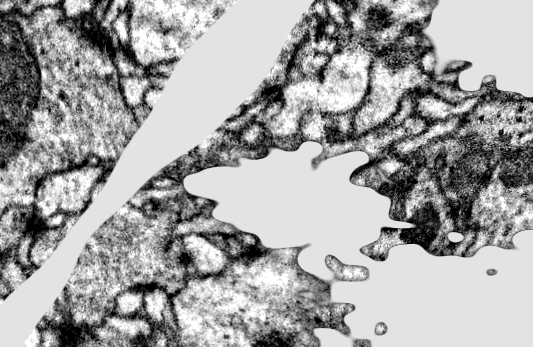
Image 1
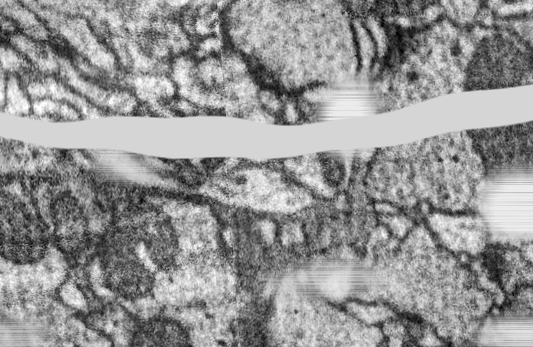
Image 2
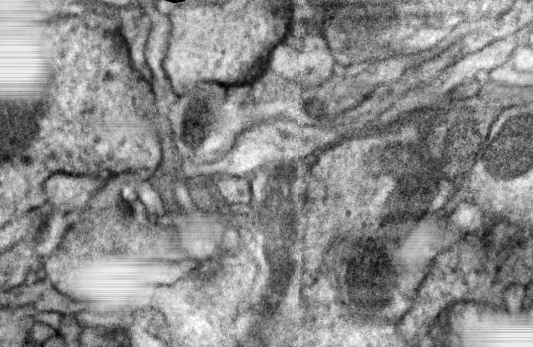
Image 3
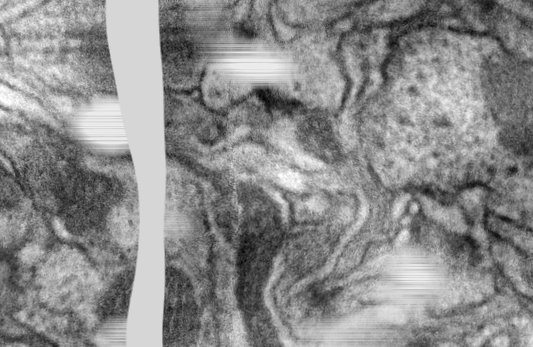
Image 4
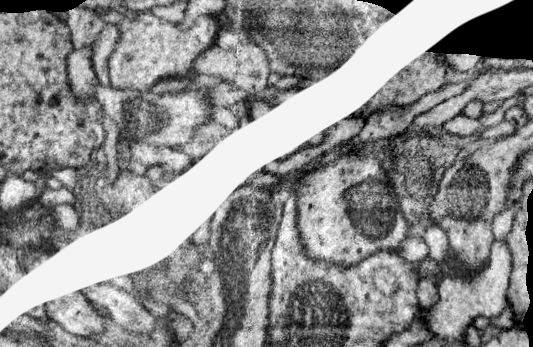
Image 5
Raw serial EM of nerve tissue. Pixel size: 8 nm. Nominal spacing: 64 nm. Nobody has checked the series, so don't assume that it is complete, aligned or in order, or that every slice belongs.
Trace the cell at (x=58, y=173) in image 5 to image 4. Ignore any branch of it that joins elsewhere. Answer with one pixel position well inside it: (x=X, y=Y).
(x=398, y=204)

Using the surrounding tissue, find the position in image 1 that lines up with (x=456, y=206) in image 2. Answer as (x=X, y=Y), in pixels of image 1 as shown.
(x=62, y=162)

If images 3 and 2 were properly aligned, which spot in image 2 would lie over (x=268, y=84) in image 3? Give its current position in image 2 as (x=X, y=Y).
(x=253, y=93)

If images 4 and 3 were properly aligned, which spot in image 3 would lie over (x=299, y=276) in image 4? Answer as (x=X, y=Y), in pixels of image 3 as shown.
(x=235, y=255)

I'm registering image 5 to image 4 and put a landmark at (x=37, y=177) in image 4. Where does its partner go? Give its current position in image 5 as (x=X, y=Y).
(x=417, y=186)

